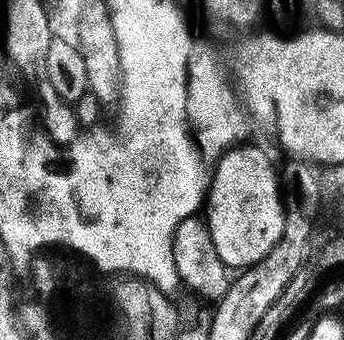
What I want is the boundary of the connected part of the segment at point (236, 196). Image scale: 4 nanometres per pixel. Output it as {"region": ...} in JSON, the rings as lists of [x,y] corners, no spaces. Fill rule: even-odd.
{"region":[[[237,146],[221,158],[208,188],[206,219],[214,250],[229,270],[243,270],[258,263],[282,238],[284,198],[282,176],[264,148]]]}

